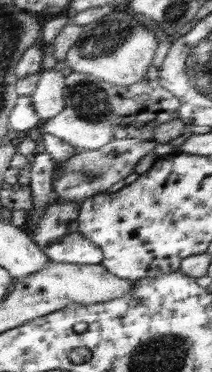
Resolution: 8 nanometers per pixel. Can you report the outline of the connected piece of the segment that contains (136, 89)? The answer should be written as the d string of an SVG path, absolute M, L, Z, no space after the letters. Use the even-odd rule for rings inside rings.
M153 67L143 78L129 86L101 81L94 75L73 71L65 77L67 100L64 109L55 117L42 121L41 134L54 134L81 150L99 150L117 139L153 140L153 133L164 122L179 117L183 104L177 95L160 83L160 71Z

